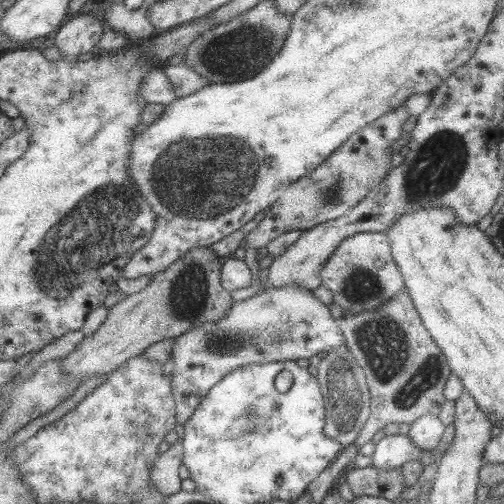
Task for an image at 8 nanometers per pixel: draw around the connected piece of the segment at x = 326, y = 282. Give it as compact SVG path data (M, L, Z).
M359 232L342 240L324 263L320 278L322 285L334 295L334 303L353 313L376 310L405 288L404 277L394 262L390 238L385 232Z

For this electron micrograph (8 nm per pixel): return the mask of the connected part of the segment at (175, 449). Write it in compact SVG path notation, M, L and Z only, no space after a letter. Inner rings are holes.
M178 440L170 450L160 454L154 467L151 469L151 484L156 486L160 493L168 496L182 490L182 478L179 468L183 464L183 442Z

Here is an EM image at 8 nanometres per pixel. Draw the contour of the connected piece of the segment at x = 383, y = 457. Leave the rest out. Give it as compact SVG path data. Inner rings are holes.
M404 434L386 435L372 453L372 467L379 470L400 469L406 462L420 462L423 449L417 448Z

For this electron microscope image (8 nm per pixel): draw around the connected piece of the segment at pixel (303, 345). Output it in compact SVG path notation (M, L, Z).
M288 284L282 288L266 288L254 294L252 298L246 298L242 302L233 302L232 308L222 320L194 324L192 330L174 339L170 355L170 358L174 359L170 382L176 404L177 423L187 424L202 398L210 392L210 388L240 366L310 358L322 350L330 352L334 350L334 347L342 346L342 344L345 344L345 338L336 318L330 312L329 305L322 303L314 296L314 291L304 286Z

